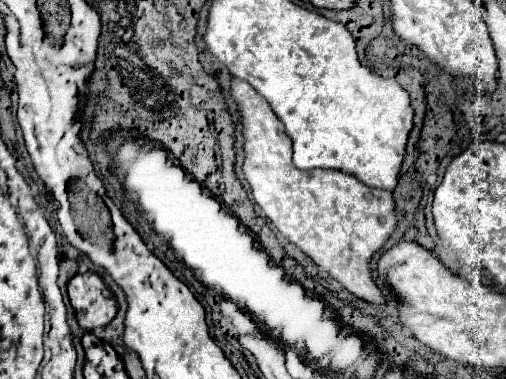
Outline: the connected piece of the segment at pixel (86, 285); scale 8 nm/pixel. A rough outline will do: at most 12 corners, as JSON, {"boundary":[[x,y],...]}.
{"boundary":[[93,272],[73,276],[67,294],[79,326],[107,326],[117,302]]}

